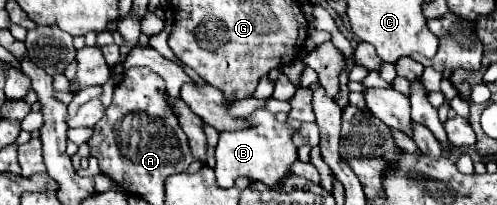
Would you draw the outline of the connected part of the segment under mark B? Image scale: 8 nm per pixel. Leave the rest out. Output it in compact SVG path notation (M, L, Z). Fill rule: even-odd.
M258 108L246 120L250 122L252 128L242 128L238 132L220 132L214 150L214 158L216 158L214 172L216 172L218 186L230 188L234 186L236 178L246 176L250 180L260 180L266 186L274 188L290 172L292 162L298 158L296 146L292 144L294 130L288 124L278 122L266 108Z

